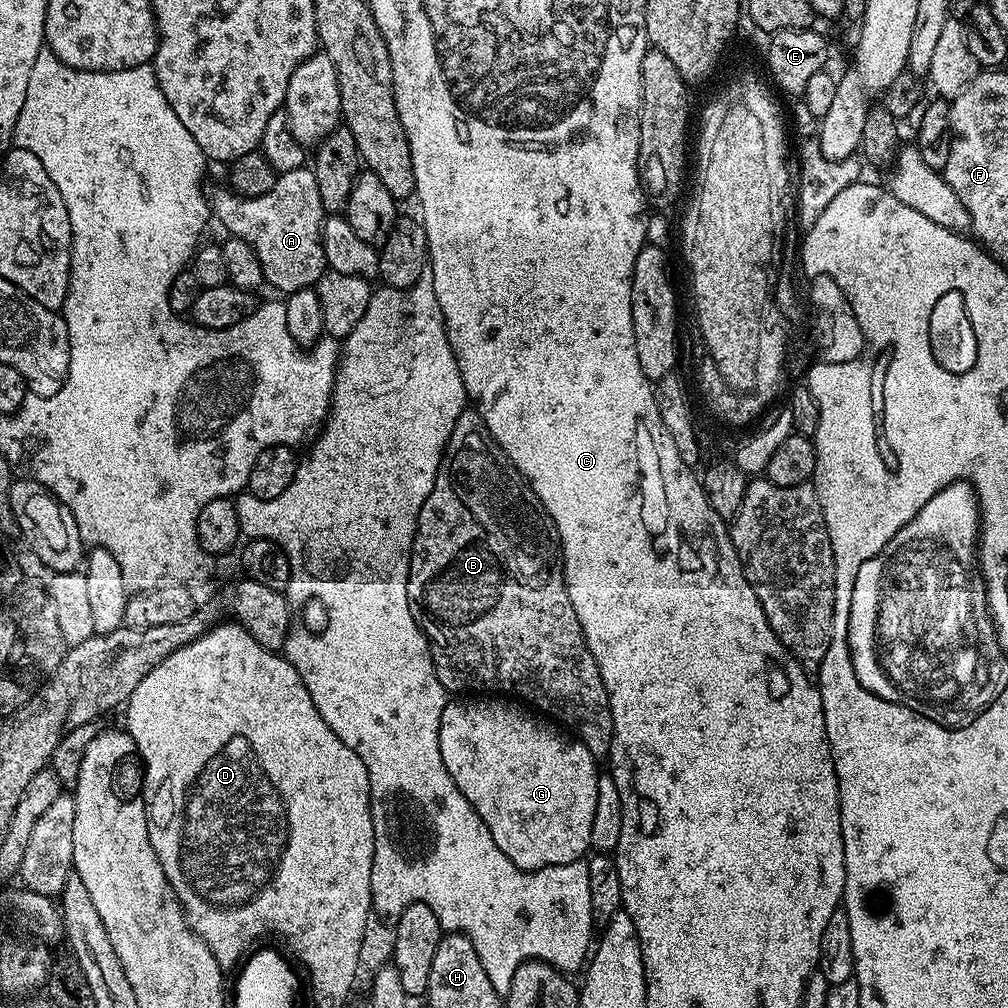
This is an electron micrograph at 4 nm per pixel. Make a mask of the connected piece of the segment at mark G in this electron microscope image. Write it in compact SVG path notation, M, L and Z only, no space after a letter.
M468 694L463 698L449 699L448 705L442 710L442 722L440 723L438 742L442 750L442 762L446 766L450 778L454 778L458 790L462 790L462 794L468 799L470 806L482 818L482 822L488 827L488 832L494 838L498 850L502 850L502 854L506 854L506 858L510 858L510 862L514 862L516 868L533 874L539 873L541 868L562 866L575 860L584 860L586 853L592 848L590 830L594 826L594 806L598 798L598 778L601 775L598 769L596 769L596 764L598 764L597 757L590 754L590 750L581 740L565 734L555 723L541 718L535 711L529 710L527 707L521 706L511 699L479 700L478 697L472 695L476 694Z

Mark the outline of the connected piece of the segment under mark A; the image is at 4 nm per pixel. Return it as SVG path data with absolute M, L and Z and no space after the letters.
M311 167L290 170L277 175L274 186L258 198L238 196L221 186L210 196L210 212L220 219L229 237L245 240L258 254L265 285L283 294L311 288L326 271L320 227L326 215L322 198L318 198L318 182Z

